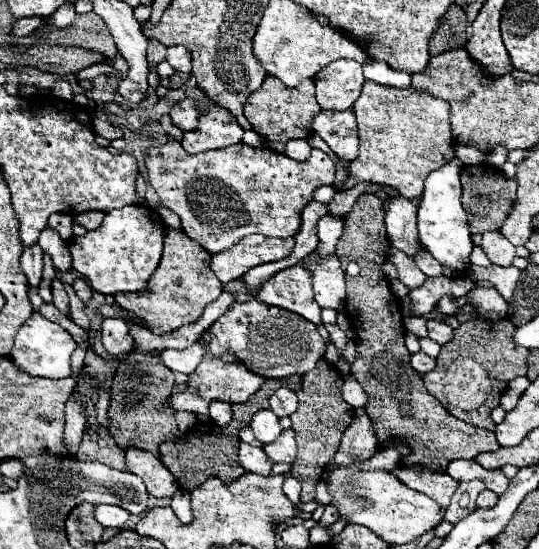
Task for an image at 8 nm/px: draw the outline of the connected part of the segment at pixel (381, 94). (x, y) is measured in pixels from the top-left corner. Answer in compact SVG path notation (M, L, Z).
M366 81L352 111L358 121L360 155L348 167L336 163L336 191L352 189L360 183L384 183L394 187L402 197L418 199L426 175L444 167L454 157L450 105L428 91L414 85L396 89Z

